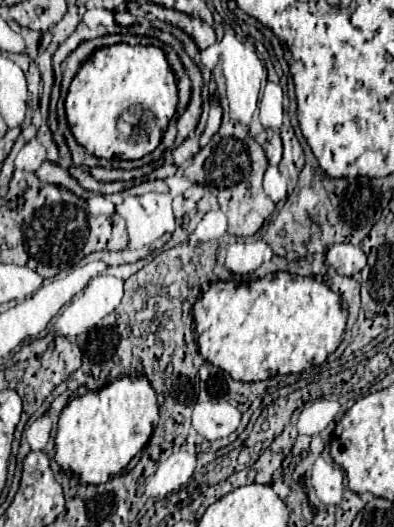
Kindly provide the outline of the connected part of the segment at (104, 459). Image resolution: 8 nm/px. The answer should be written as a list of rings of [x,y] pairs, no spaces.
[[[127,376],[127,378],[115,380],[101,390],[87,392],[85,396],[75,396],[61,410],[59,424],[57,424],[57,436],[55,436],[55,450],[57,450],[55,460],[65,472],[67,468],[73,470],[79,476],[81,484],[103,484],[111,476],[119,474],[131,462],[131,458],[141,452],[141,448],[151,438],[151,432],[157,420],[159,420],[157,398],[155,398],[155,390],[149,384],[147,376],[133,376],[133,378]]]

